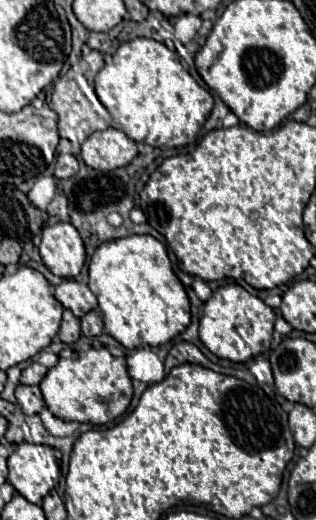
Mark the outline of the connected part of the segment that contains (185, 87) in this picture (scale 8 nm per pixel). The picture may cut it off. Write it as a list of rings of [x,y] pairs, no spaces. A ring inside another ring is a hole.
[[[135,38],[119,46],[111,62],[95,78],[95,92],[101,104],[113,116],[113,126],[133,136],[139,144],[157,148],[193,146],[207,116],[213,110],[213,96],[199,86],[181,66],[181,58],[163,42],[151,38]]]

